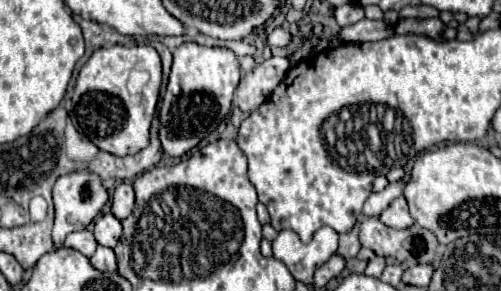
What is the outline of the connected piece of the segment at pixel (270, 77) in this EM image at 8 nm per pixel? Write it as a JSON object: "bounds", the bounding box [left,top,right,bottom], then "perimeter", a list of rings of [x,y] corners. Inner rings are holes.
{"bounds":[236,56,290,112],"perimeter":[[[272,56],[266,62],[258,64],[252,72],[246,72],[240,78],[240,84],[236,88],[236,104],[242,112],[252,112],[260,104],[264,104],[272,90],[286,78],[290,70],[288,58]]]}

